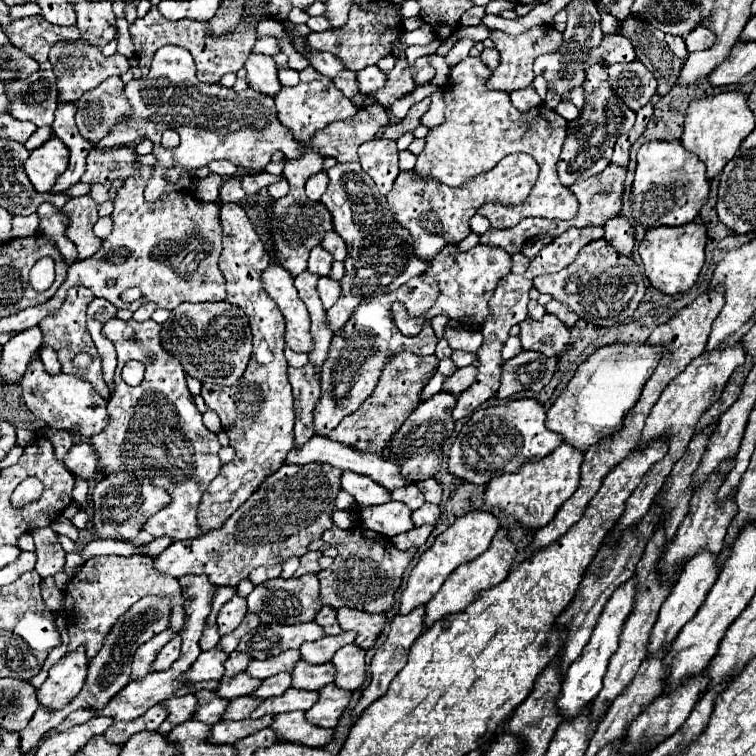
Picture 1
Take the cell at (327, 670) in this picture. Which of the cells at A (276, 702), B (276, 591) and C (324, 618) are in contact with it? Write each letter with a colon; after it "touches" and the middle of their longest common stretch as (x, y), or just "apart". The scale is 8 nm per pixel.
A: touches (304, 689)
B: apart
C: apart

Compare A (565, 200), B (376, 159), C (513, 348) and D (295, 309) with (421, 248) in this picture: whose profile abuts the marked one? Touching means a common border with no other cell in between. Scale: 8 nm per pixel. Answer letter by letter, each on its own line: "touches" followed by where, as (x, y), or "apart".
A: touches (488, 172)
B: touches (393, 183)
C: apart
D: apart

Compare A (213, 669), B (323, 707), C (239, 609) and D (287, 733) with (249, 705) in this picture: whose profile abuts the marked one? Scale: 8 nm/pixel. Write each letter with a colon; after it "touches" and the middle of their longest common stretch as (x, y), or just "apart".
A: apart
B: apart
C: apart
D: apart

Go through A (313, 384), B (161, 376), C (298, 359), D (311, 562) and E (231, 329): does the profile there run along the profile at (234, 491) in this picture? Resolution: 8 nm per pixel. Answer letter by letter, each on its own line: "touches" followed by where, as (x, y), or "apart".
A: touches (292, 406)
B: touches (200, 500)
C: touches (285, 357)
D: apart
E: touches (251, 346)

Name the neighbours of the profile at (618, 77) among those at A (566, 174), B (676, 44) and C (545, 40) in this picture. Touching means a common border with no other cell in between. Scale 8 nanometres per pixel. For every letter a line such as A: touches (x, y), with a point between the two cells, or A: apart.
A: touches (616, 94)
B: apart
C: apart

